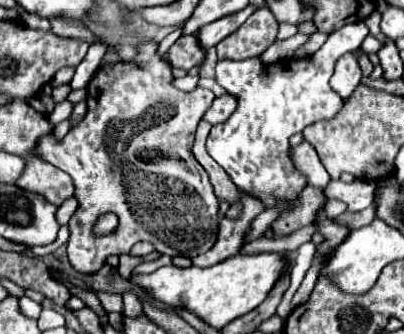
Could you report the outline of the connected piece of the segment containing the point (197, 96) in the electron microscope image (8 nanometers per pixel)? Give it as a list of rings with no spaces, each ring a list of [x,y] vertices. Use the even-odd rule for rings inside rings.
[[[146,43],[138,47],[138,57],[134,63],[116,63],[116,67],[100,69],[88,83],[86,117],[72,127],[62,141],[52,139],[52,135],[44,135],[36,147],[36,155],[40,155],[42,161],[66,171],[74,181],[78,209],[68,223],[68,259],[78,273],[100,271],[110,255],[128,255],[138,241],[152,241],[158,253],[170,257],[184,255],[192,259],[206,253],[216,243],[220,223],[218,199],[208,173],[198,161],[194,161],[192,155],[194,131],[212,105],[214,93],[200,87],[184,93],[172,87],[170,67],[154,53],[156,43]],[[104,213],[116,213],[118,227],[110,235],[96,237],[94,225]]]

